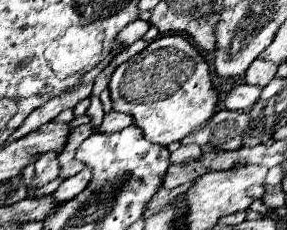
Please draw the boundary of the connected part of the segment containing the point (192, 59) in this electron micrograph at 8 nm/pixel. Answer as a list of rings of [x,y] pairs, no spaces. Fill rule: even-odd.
[[[181,34],[159,36],[143,52],[123,62],[113,72],[109,90],[113,110],[129,114],[145,138],[159,146],[183,140],[199,126],[205,126],[219,102],[205,58]]]

